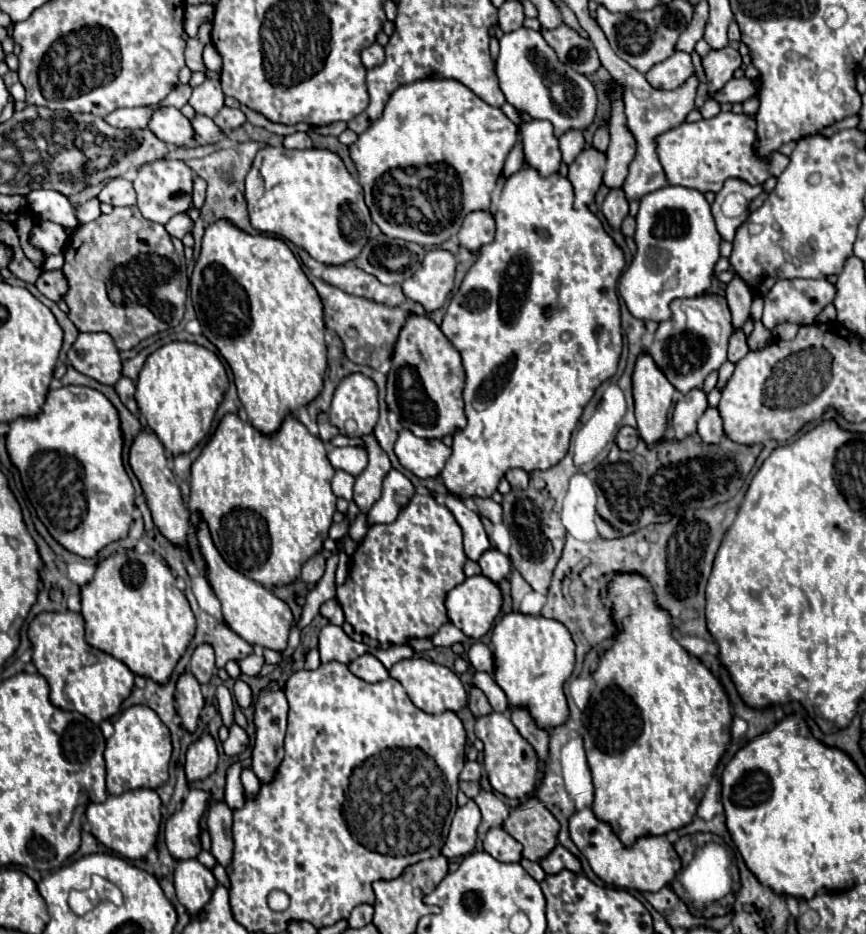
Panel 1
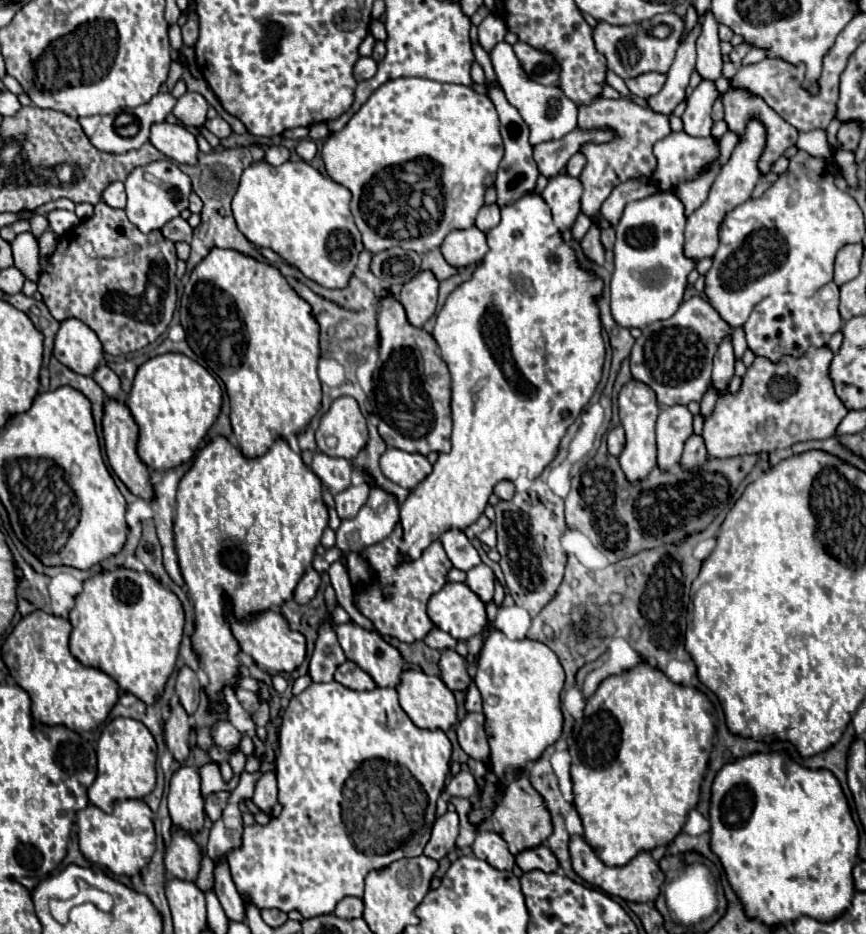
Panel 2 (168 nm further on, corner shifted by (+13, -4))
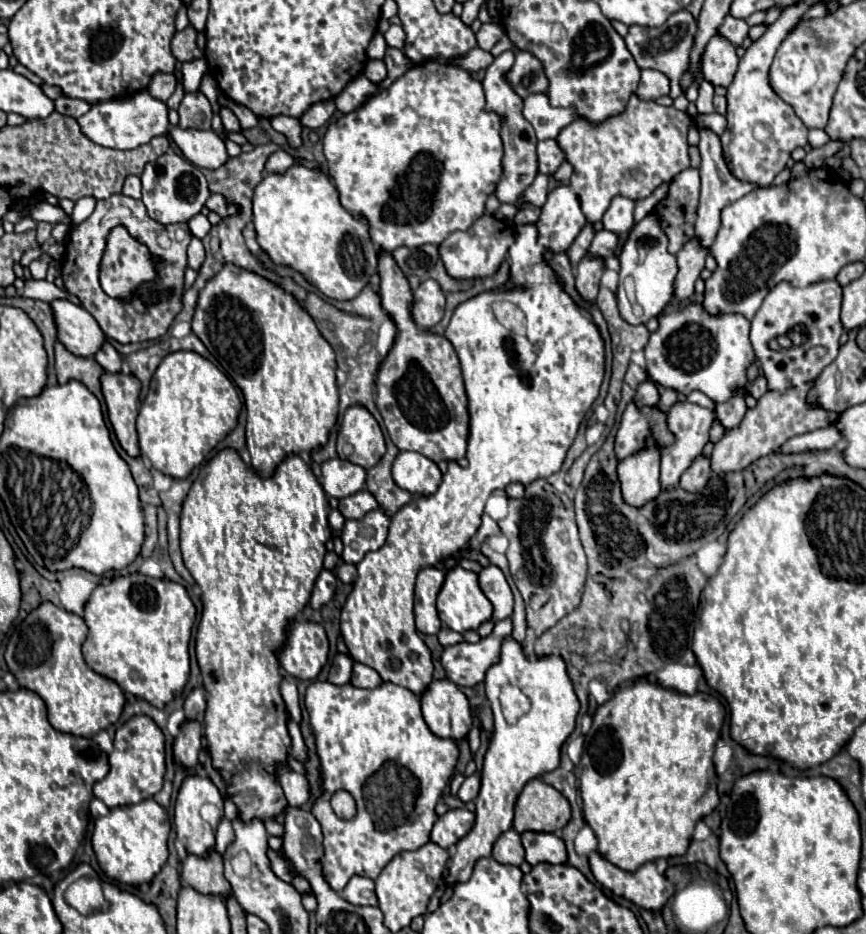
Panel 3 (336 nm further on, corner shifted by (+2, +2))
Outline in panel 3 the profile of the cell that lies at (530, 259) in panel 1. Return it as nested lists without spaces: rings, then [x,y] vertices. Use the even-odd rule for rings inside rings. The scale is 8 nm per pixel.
[[[524,223],[524,225],[516,225],[516,233],[514,233],[514,243],[512,247],[508,249],[508,257],[510,257],[510,277],[508,281],[498,287],[498,289],[492,289],[492,291],[484,291],[464,303],[460,303],[456,309],[454,309],[454,315],[450,319],[450,325],[446,327],[444,331],[444,337],[454,345],[456,353],[458,353],[458,359],[460,359],[460,365],[462,365],[462,377],[464,379],[464,385],[466,385],[466,395],[468,395],[468,413],[470,413],[470,435],[468,435],[468,451],[466,451],[466,459],[468,459],[468,467],[460,467],[456,461],[450,461],[448,463],[448,471],[444,473],[442,477],[442,483],[438,485],[436,493],[432,495],[414,495],[412,501],[402,507],[394,517],[392,517],[392,525],[390,525],[390,533],[388,533],[388,539],[386,543],[366,555],[358,565],[358,579],[354,581],[354,589],[350,593],[350,597],[346,599],[346,605],[342,609],[342,617],[340,617],[340,631],[344,635],[344,641],[346,641],[346,647],[348,647],[348,653],[352,655],[354,661],[358,663],[364,663],[372,669],[376,669],[380,673],[380,677],[384,681],[390,681],[394,685],[402,685],[406,689],[410,689],[412,693],[416,695],[422,695],[422,687],[426,687],[426,683],[430,683],[432,679],[432,657],[430,657],[430,649],[424,645],[424,641],[418,637],[416,633],[416,627],[414,627],[414,611],[412,611],[412,605],[414,605],[414,581],[416,581],[416,575],[420,569],[424,567],[432,567],[432,565],[438,565],[444,557],[450,557],[450,555],[456,555],[462,547],[468,545],[470,537],[478,531],[480,523],[482,523],[482,515],[484,515],[484,505],[486,505],[486,499],[490,497],[492,491],[496,489],[504,489],[508,483],[514,483],[514,481],[520,481],[520,483],[530,483],[534,479],[544,479],[544,477],[550,477],[552,473],[560,471],[562,467],[562,461],[576,437],[576,431],[580,427],[580,421],[584,419],[586,411],[592,407],[592,403],[596,401],[598,393],[600,393],[600,385],[604,381],[604,339],[600,335],[600,329],[598,325],[592,321],[590,315],[586,315],[586,311],[576,305],[576,301],[564,291],[564,285],[560,283],[560,277],[558,273],[550,267],[548,259],[546,259],[546,253],[548,253],[548,247],[544,243],[538,241],[540,237],[540,229],[538,229],[538,223]],[[494,301],[508,301],[508,303],[514,303],[516,307],[520,307],[520,311],[524,313],[526,317],[526,333],[524,335],[518,335],[510,329],[506,329],[504,325],[500,325],[496,321],[496,315],[492,311],[492,303]],[[510,349],[516,353],[516,359],[510,357]]]

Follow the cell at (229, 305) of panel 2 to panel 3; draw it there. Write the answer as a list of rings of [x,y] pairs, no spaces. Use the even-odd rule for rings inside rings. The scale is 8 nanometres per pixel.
[[[224,263],[222,269],[212,279],[208,279],[198,295],[192,331],[216,357],[224,373],[234,379],[244,395],[248,415],[246,445],[252,457],[252,467],[260,475],[272,475],[274,467],[290,453],[310,453],[312,449],[326,443],[328,431],[338,419],[334,349],[292,293],[284,291],[278,283],[272,283],[254,271],[246,271],[234,263]]]

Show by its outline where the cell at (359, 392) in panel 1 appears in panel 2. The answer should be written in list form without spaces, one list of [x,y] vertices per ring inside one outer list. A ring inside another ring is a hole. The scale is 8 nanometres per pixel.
[[[353,397],[335,399],[331,409],[321,417],[315,437],[321,453],[353,461],[369,437],[357,401]]]

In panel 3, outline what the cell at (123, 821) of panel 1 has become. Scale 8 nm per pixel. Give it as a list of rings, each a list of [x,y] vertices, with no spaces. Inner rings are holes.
[[[144,799],[136,805],[114,807],[110,809],[108,815],[98,817],[94,821],[92,847],[102,871],[108,877],[118,879],[120,883],[138,885],[144,881],[146,883],[152,881],[152,877],[166,863],[168,833],[170,833],[170,821],[166,811],[154,799]]]

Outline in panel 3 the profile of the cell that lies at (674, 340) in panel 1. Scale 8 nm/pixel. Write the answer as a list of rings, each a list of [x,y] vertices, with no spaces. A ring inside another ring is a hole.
[[[690,301],[688,305],[664,311],[658,323],[644,349],[650,381],[682,395],[702,391],[714,403],[726,401],[734,393],[734,387],[746,385],[746,367],[754,361],[754,351],[748,337],[750,321],[744,315],[710,315],[702,303]]]

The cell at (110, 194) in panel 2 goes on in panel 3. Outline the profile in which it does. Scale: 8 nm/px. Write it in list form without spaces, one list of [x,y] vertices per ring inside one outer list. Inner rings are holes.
[[[130,175],[130,177],[124,181],[122,195],[126,195],[126,197],[132,197],[132,199],[140,199],[140,177],[134,177],[134,175]]]

